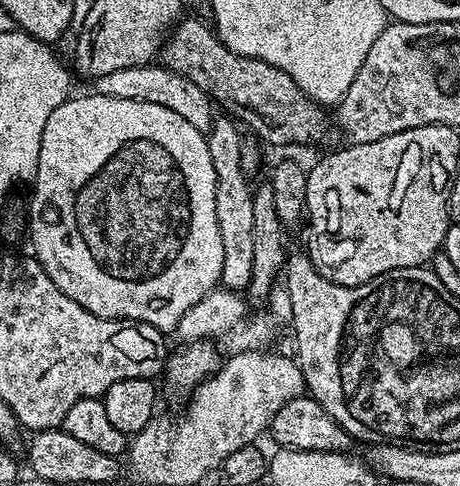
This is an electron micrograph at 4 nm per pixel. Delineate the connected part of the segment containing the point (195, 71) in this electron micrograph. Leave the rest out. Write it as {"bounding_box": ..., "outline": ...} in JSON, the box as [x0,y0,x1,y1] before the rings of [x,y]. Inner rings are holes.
{"bounding_box":[160,18,332,147],"outline":[[[183,18],[163,42],[160,52],[161,66],[174,71],[180,77],[188,77],[192,85],[200,85],[200,89],[208,92],[215,104],[235,103],[236,106],[247,107],[252,114],[266,119],[267,125],[274,130],[267,133],[266,139],[274,147],[286,147],[289,143],[318,143],[329,133],[332,119],[329,114],[326,116],[327,108],[308,97],[304,89],[300,89],[300,85],[296,85],[296,81],[292,81],[288,73],[284,73],[284,69],[276,69],[276,65],[268,65],[259,59],[245,59],[242,55],[232,53],[232,49],[225,47],[207,24],[206,27],[198,19]]]}

